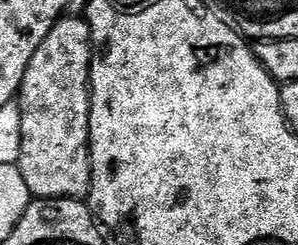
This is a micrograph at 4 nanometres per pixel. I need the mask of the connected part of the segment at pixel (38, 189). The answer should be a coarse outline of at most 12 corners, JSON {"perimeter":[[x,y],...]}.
{"perimeter":[[63,16],[24,72],[20,160],[31,195],[90,193],[90,62]]}

